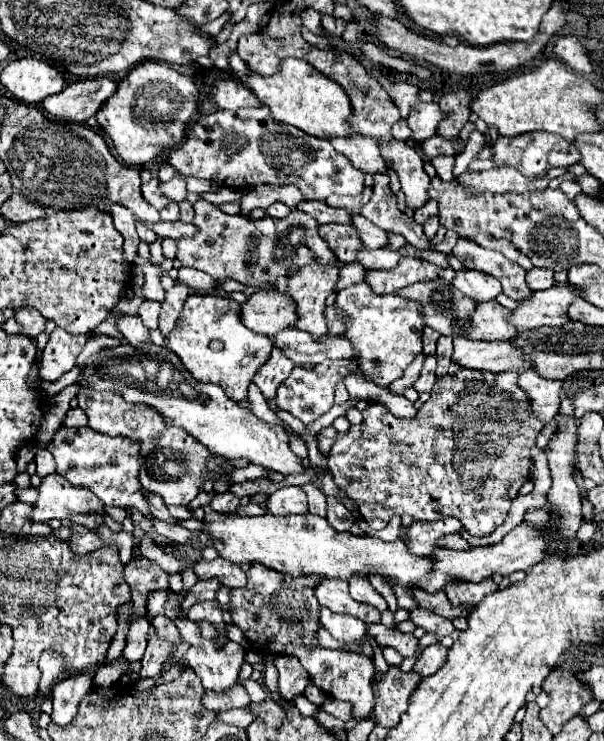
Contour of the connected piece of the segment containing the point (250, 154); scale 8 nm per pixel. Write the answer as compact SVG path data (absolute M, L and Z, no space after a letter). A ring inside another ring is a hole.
M260 106L260 108L240 108L236 112L216 110L210 116L202 116L198 122L190 126L188 136L184 138L184 144L178 144L168 154L166 162L184 176L216 180L222 186L230 186L230 188L244 188L244 186L256 186L256 184L278 184L278 186L294 184L300 188L306 200L320 200L320 202L324 202L330 194L356 196L364 190L364 172L356 170L350 164L350 160L346 160L346 156L340 156L340 152L336 152L326 138L308 136L288 124L274 124L274 120L270 120L270 114L266 112L268 108ZM228 140L234 140L236 152L228 148Z

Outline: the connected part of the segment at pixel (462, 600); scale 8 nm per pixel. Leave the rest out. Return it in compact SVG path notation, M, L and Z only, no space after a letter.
M488 580L488 586L486 584L482 586L482 582L478 582L478 584L462 584L462 582L454 584L452 582L446 586L446 596L452 604L472 604L472 608L474 608L484 598L484 592L490 592L490 590L492 592L498 590L496 584L490 580Z

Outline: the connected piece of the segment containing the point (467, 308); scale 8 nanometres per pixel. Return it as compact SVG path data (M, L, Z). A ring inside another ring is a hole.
M446 280L416 282L398 290L396 294L418 302L424 324L444 336L456 336L452 330L452 320L464 320L474 310L474 302L468 296L456 292L456 288Z

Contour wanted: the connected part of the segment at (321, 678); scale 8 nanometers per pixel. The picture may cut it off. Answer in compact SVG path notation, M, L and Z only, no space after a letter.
M252 564L252 568L248 570L248 584L240 590L230 590L230 616L232 622L242 630L254 652L296 656L306 668L312 684L316 684L330 698L350 702L354 710L352 716L356 720L362 720L368 718L374 708L374 694L370 686L374 676L374 662L358 652L326 650L320 646L320 604L314 596L314 588L320 580L322 576L308 576L306 592L306 582L264 568L262 564Z

